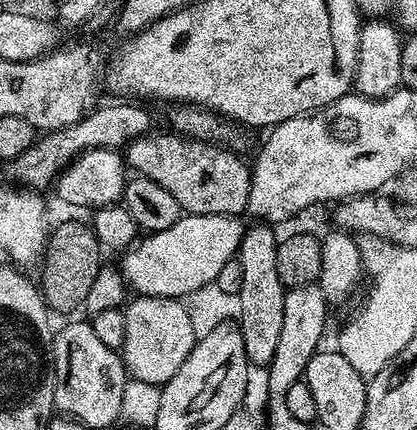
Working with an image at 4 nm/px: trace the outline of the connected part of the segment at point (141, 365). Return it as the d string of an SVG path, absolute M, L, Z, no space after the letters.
M139 295L132 299L124 308L126 332L121 356L125 369L132 379L161 387L183 365L196 345L197 338L187 311L178 298Z

